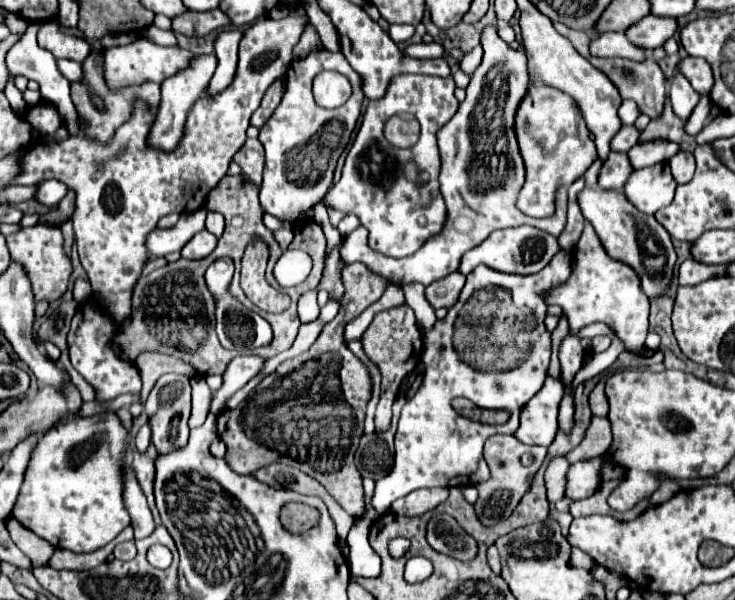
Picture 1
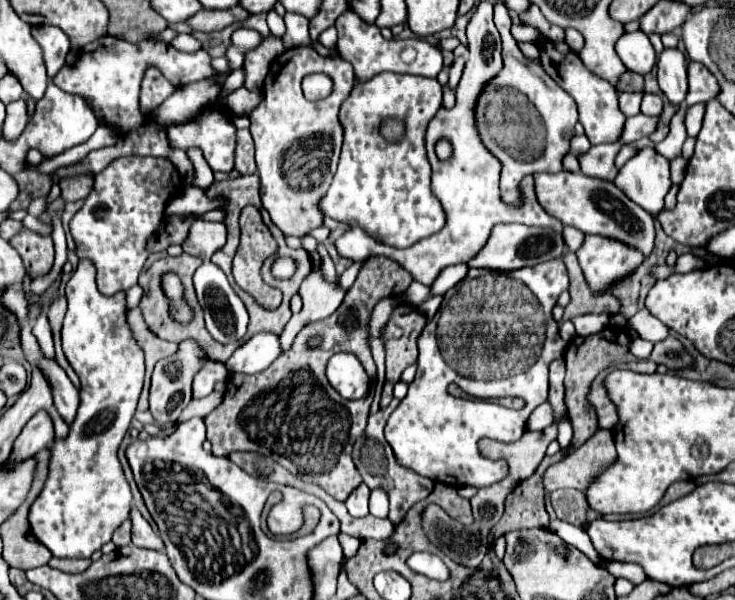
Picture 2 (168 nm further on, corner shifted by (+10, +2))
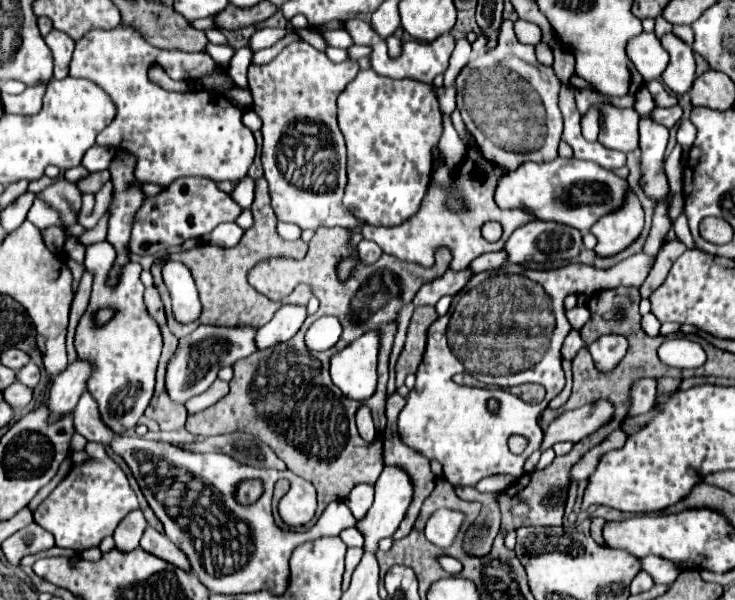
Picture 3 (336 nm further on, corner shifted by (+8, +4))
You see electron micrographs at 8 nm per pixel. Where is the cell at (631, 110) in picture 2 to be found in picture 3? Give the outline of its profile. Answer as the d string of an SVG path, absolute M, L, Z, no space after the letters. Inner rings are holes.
M646 84L634 94L634 98L636 98L636 100L634 100L634 110L636 110L640 116L644 116L644 114L648 114L648 112L654 110L654 100L652 100Z

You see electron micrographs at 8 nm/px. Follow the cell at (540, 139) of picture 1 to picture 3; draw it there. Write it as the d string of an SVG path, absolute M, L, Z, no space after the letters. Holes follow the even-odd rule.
M512 20L502 22L498 46L460 72L456 90L462 120L488 160L514 170L524 162L550 162L558 158L562 134L562 114L558 108L560 80L556 80L550 66L542 66L536 60L534 46L518 42Z

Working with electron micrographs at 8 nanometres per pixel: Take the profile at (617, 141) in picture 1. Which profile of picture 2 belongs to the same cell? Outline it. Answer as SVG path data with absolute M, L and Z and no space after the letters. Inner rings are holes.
M638 114L638 116L628 118L620 142L628 144L628 142L634 142L634 140L640 140L642 136L650 136L658 128L658 122L660 122L660 116Z

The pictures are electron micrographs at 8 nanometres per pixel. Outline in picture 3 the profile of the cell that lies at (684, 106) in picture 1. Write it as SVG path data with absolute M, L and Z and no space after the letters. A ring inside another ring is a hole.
M666 34L662 38L664 50L670 54L670 62L666 70L662 72L662 82L674 92L674 94L686 94L692 88L692 82L696 78L696 64L694 64L694 52L688 44L684 44L674 34Z

